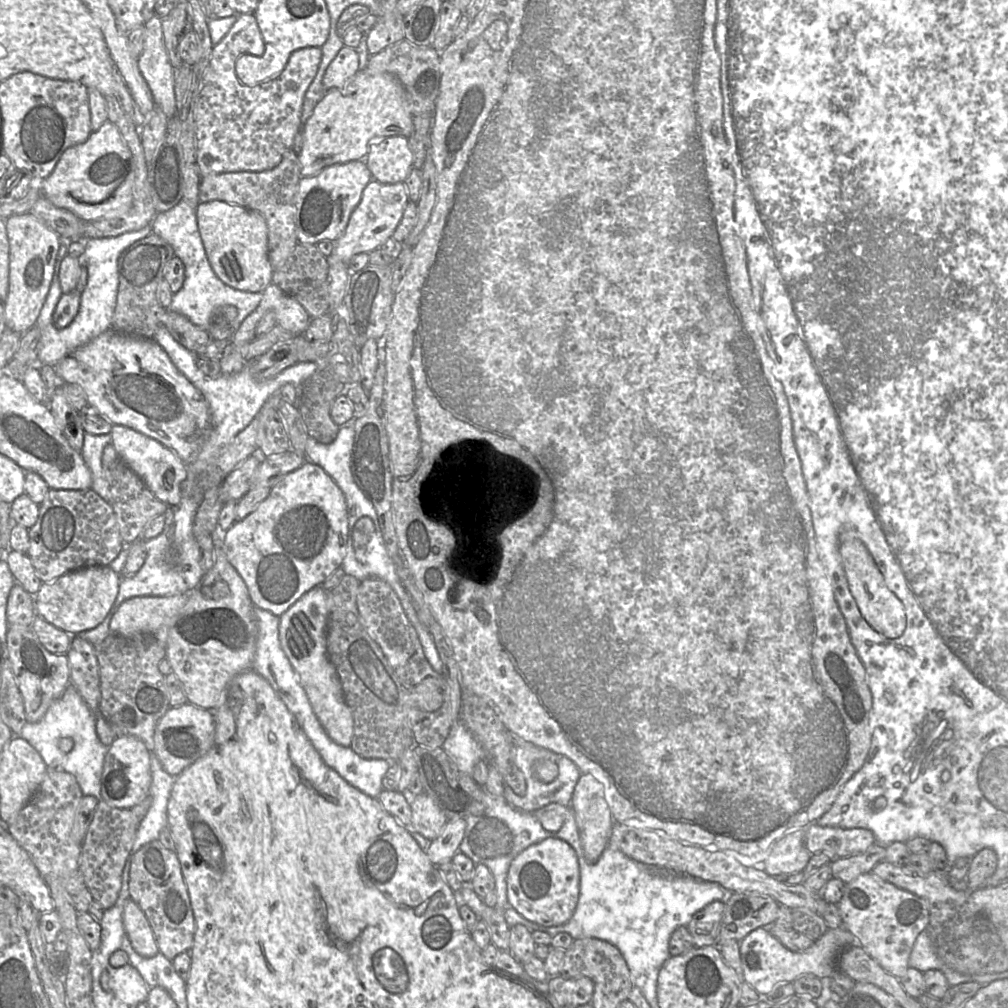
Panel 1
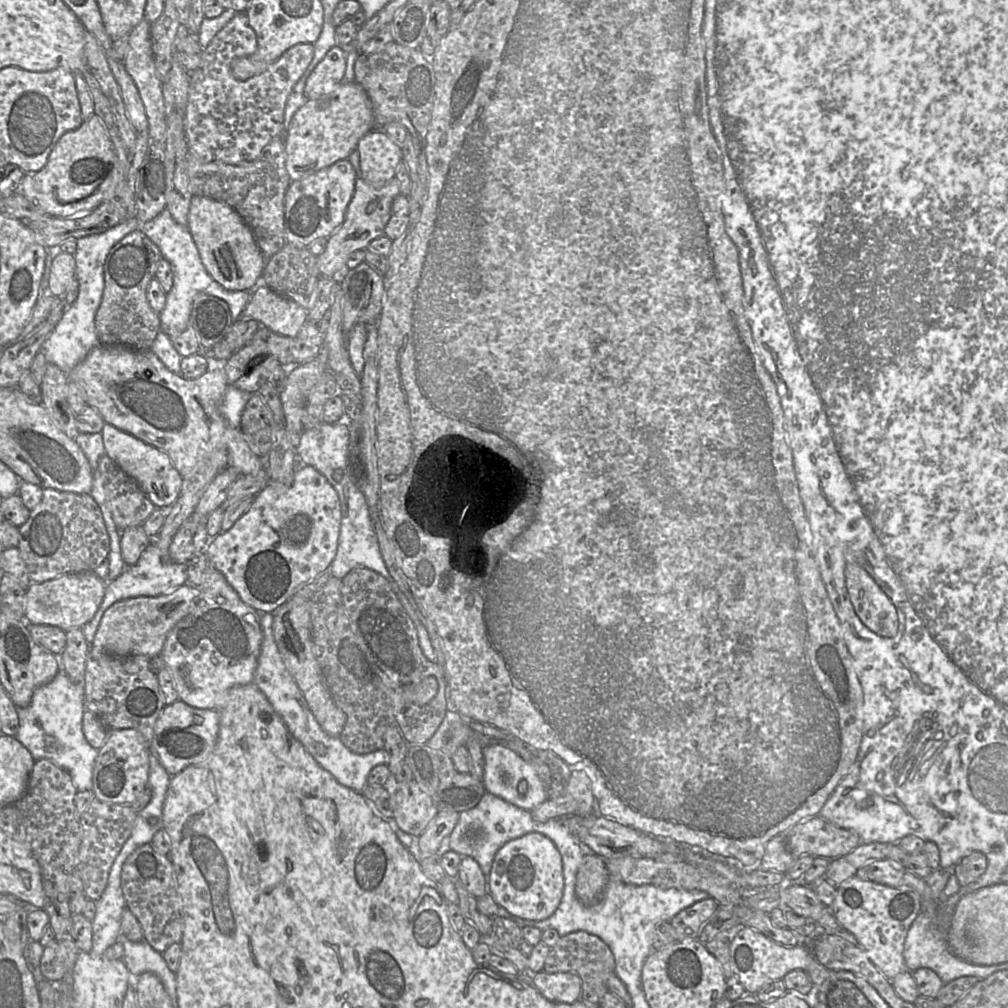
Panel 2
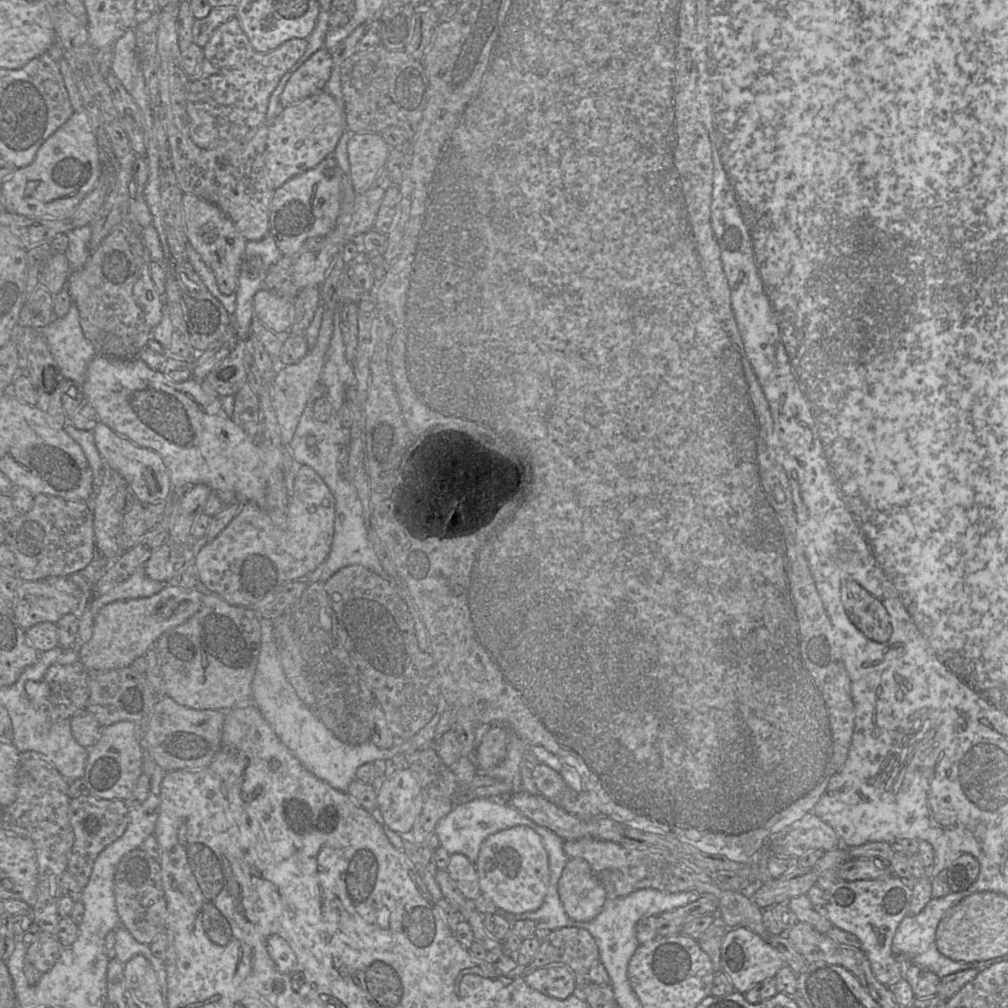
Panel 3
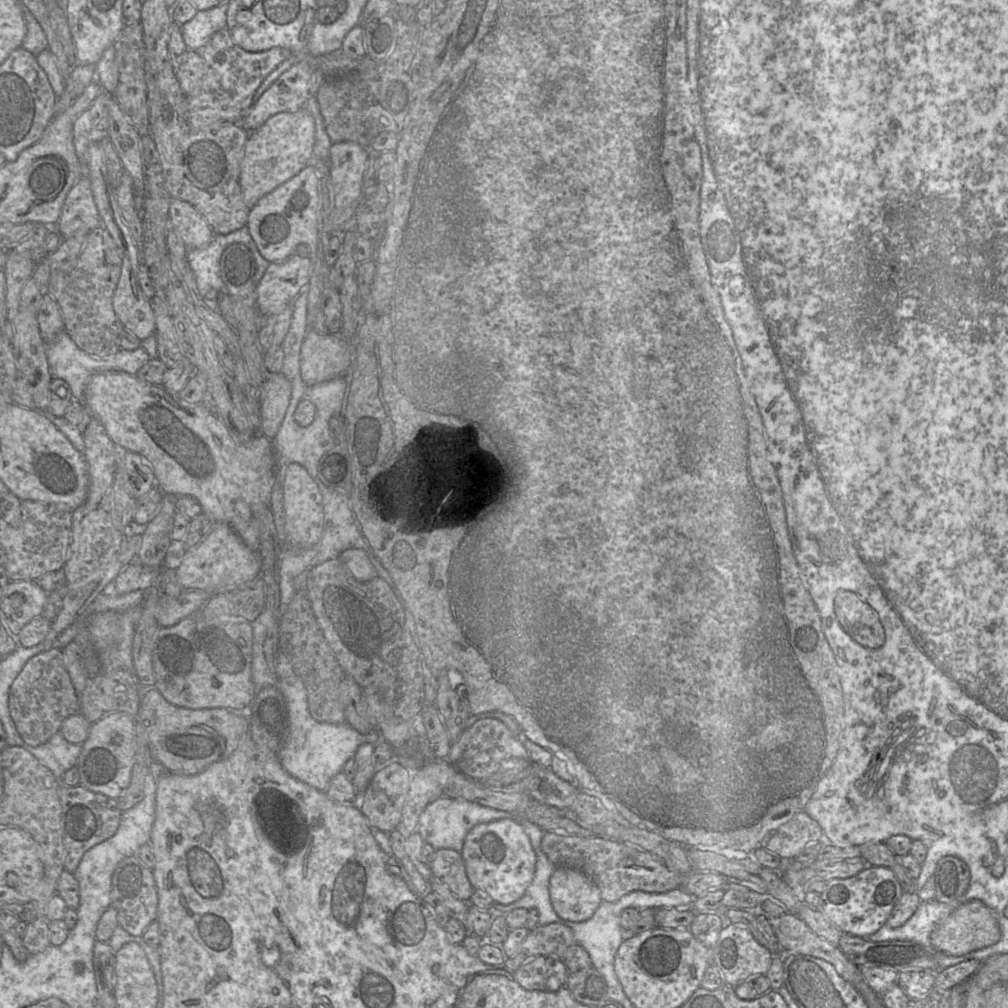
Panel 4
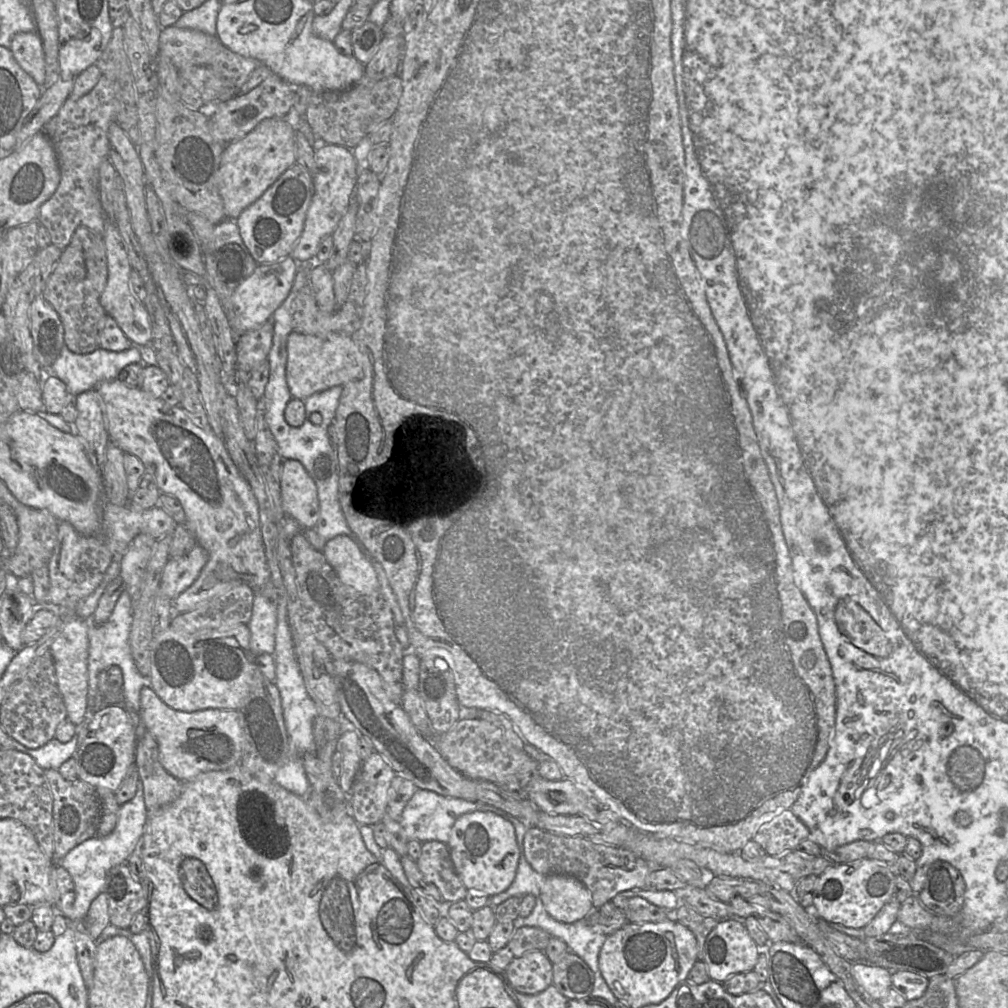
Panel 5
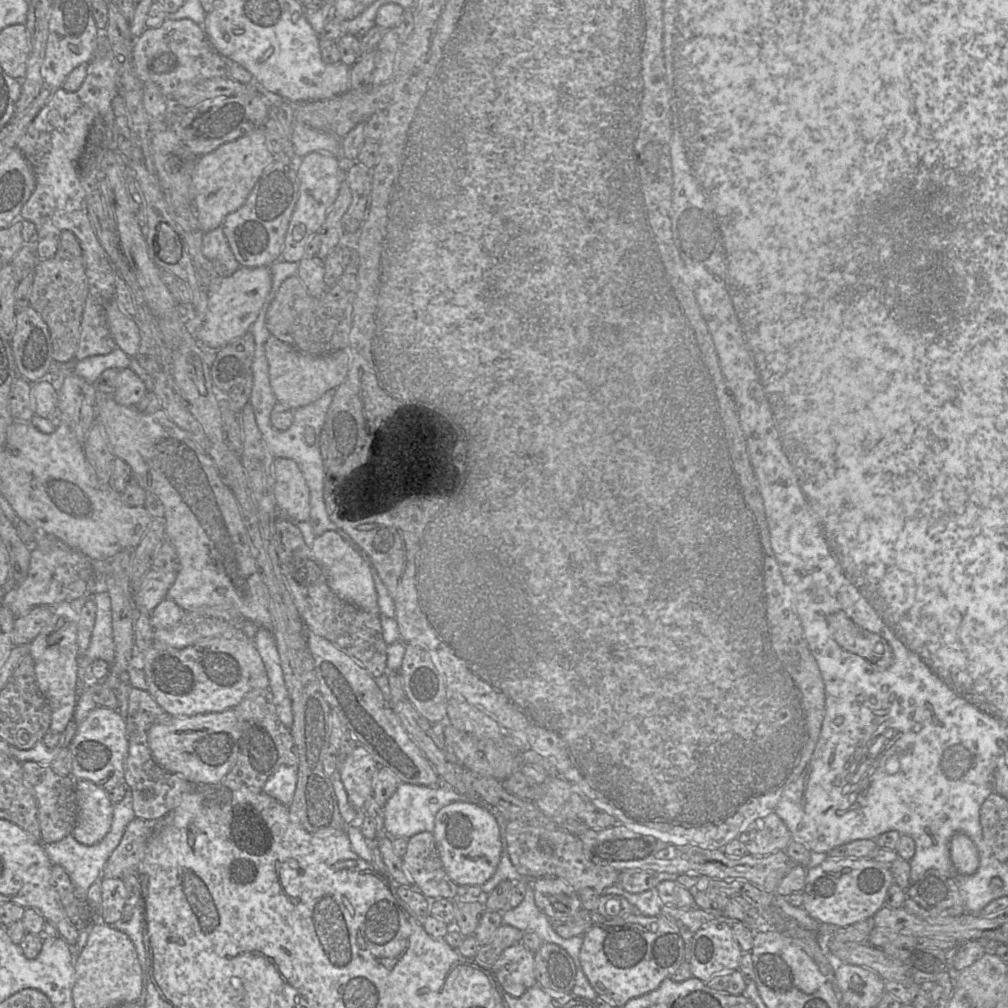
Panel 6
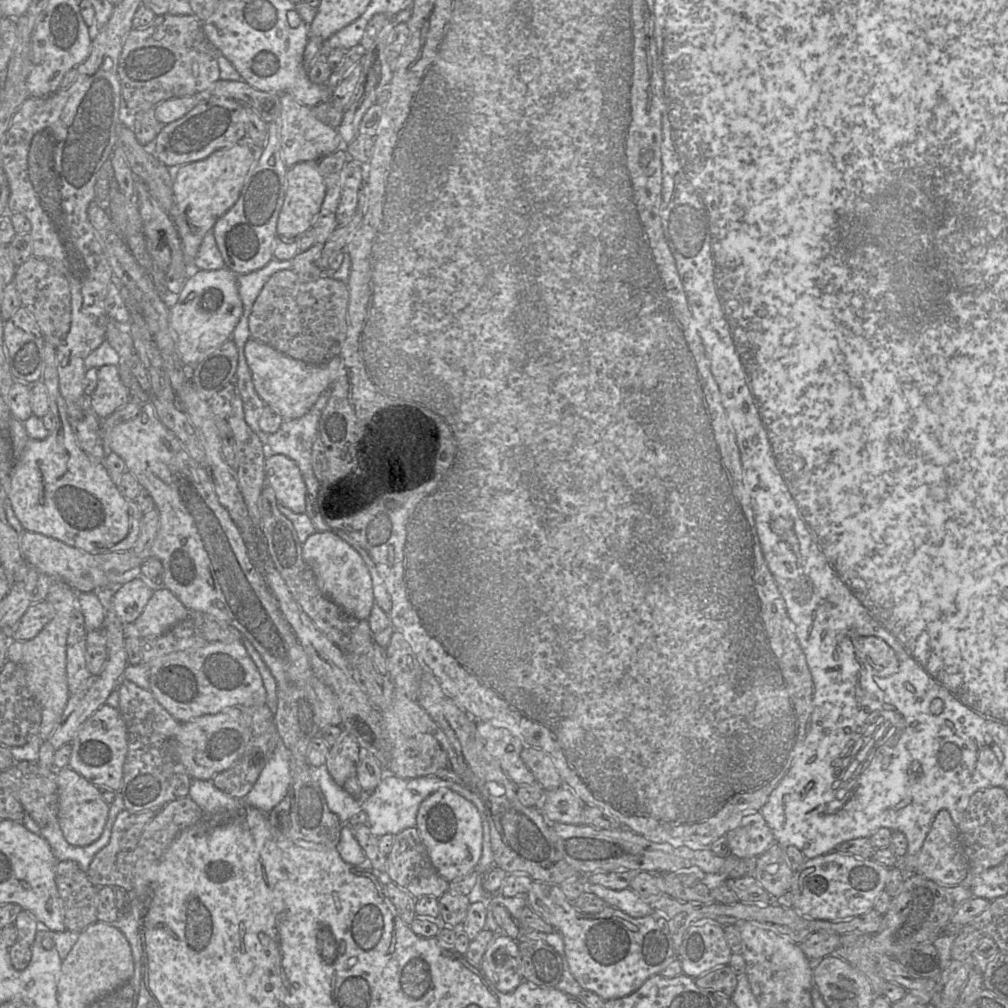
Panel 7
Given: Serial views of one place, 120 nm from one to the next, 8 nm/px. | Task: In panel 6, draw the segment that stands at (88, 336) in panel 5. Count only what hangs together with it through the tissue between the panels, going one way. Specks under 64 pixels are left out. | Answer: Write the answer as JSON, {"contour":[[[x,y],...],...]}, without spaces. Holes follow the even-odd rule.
{"contour":[[[63,231],[56,254],[52,258],[39,260],[34,267],[29,296],[30,307],[39,313],[49,328],[56,363],[74,360],[87,295],[88,281],[80,243],[72,232]]]}

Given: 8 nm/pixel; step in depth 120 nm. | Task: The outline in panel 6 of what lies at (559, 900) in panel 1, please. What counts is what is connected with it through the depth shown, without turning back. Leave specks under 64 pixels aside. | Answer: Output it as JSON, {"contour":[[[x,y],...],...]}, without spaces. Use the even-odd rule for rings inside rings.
{"contour":[[[453,802],[444,806],[435,816],[432,834],[443,867],[458,886],[481,887],[495,874],[503,851],[503,841],[496,818],[486,809],[467,802]]]}

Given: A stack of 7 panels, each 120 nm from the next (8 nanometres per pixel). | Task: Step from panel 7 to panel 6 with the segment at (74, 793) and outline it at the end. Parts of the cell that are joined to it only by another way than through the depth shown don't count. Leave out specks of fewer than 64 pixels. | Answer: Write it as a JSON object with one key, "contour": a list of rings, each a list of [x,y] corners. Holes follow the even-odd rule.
{"contour":[[[76,780],[75,791],[77,820],[71,835],[83,845],[95,845],[110,830],[115,804],[105,789],[88,780]]]}

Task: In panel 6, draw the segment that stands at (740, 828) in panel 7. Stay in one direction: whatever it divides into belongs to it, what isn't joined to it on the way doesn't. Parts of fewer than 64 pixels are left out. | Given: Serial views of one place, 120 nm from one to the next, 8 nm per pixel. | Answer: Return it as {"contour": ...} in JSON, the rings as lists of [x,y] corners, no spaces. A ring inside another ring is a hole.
{"contour":[[[776,813],[755,820],[738,837],[747,853],[753,856],[766,856],[785,851],[792,841],[791,834]]]}

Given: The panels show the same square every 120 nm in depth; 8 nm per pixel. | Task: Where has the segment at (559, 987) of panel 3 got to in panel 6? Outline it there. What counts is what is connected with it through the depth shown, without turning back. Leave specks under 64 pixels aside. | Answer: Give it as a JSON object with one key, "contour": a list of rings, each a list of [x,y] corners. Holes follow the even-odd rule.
{"contour":[[[521,943],[506,948],[490,971],[503,991],[513,997],[520,997],[537,983],[534,953]]]}

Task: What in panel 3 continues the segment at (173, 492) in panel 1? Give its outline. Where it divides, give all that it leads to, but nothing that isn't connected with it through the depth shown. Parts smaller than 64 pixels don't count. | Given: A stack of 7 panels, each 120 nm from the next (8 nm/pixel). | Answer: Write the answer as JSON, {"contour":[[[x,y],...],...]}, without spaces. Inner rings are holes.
{"contour":[[[102,422],[97,423],[93,433],[95,445],[104,463],[115,469],[126,480],[131,493],[142,504],[157,503],[168,499],[173,485],[169,470],[158,453],[134,444]]]}

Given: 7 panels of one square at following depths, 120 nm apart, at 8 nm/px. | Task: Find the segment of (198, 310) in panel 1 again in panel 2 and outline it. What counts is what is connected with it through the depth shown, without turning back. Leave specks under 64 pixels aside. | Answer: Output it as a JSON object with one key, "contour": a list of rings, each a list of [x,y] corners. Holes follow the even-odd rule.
{"contour":[[[164,209],[158,216],[142,224],[140,231],[159,248],[163,259],[171,264],[173,271],[173,286],[166,293],[166,305],[160,313],[160,331],[167,334],[169,338],[176,338],[188,326],[191,326],[192,302],[198,293],[223,299],[229,305],[233,320],[242,318],[242,314],[251,299],[251,291],[227,290],[209,275],[201,261],[199,251],[187,225],[178,224],[170,212]]]}

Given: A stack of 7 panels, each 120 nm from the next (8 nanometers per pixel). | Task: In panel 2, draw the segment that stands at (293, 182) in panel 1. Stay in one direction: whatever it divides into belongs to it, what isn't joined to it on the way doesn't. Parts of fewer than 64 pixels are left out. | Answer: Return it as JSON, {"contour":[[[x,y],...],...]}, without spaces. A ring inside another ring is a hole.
{"contour":[[[284,136],[273,138],[263,148],[260,156],[255,161],[249,162],[247,164],[241,164],[241,165],[226,164],[226,163],[222,163],[222,162],[202,162],[196,156],[191,154],[190,149],[189,149],[188,153],[187,153],[186,173],[187,173],[187,177],[188,177],[189,191],[191,192],[191,194],[193,196],[207,197],[209,199],[213,199],[213,200],[217,200],[222,203],[225,203],[228,206],[230,206],[231,208],[233,208],[241,216],[241,218],[244,220],[244,222],[252,230],[255,240],[257,242],[257,245],[266,259],[271,258],[274,254],[276,254],[283,247],[285,247],[286,244],[288,244],[287,240],[286,240],[285,225],[284,225],[284,199],[285,199],[286,191],[292,181],[291,181],[289,174],[287,172],[287,169],[286,169],[286,152],[285,152],[285,145],[284,145]]]}

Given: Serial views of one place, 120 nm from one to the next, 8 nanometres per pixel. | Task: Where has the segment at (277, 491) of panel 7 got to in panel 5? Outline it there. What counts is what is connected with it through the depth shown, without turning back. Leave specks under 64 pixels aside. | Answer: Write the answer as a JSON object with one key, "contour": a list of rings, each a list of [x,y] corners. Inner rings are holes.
{"contour":[[[284,460],[280,481],[285,515],[305,528],[313,528],[319,518],[319,500],[312,477],[299,461]]]}

